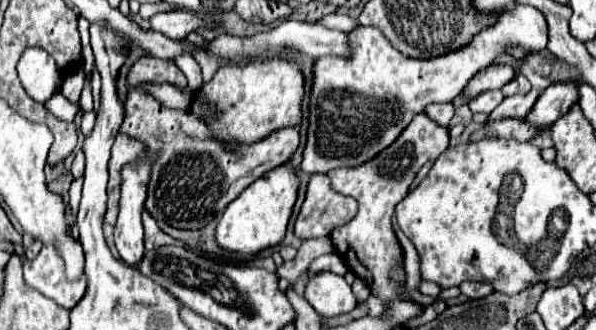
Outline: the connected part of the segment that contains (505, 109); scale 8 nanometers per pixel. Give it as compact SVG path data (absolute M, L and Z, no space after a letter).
M531 89L527 95L513 95L513 97L505 97L499 107L495 107L493 113L489 113L487 123L493 123L495 119L507 119L507 117L525 117L527 111L533 107L535 99L537 99L539 91Z

